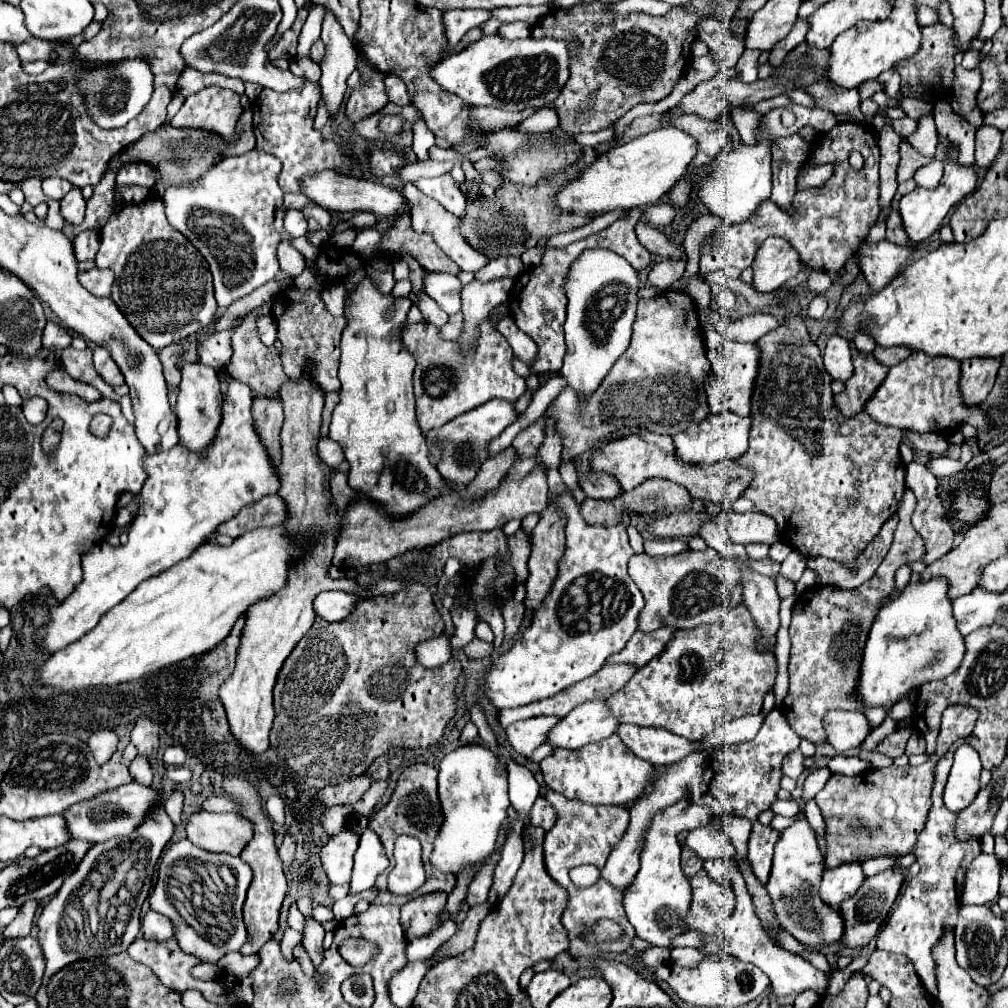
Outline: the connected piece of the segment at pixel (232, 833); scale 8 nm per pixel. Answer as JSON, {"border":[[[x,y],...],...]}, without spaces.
{"border":[[[199,811],[187,819],[187,839],[201,849],[239,855],[243,843],[251,839],[251,825],[235,813]]]}

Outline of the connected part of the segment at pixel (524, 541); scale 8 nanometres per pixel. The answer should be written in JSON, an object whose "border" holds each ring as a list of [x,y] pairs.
{"border":[[[519,529],[515,535],[507,537],[507,547],[509,547],[509,555],[507,555],[507,563],[513,567],[515,571],[515,583],[523,583],[527,579],[527,571],[525,571],[525,563],[529,559],[531,547],[529,547],[529,539],[523,533],[523,529]]]}

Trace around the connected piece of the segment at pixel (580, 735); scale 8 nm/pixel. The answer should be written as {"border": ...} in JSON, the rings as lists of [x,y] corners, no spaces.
{"border":[[[587,701],[575,707],[549,733],[547,743],[555,749],[577,751],[589,743],[607,739],[615,733],[619,721],[609,715],[605,701]]]}

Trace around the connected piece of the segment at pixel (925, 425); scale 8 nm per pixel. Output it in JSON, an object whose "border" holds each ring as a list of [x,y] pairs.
{"border":[[[909,355],[903,363],[889,369],[887,379],[867,401],[867,413],[883,423],[901,431],[913,433],[937,433],[949,435],[961,425],[969,423],[979,431],[989,431],[995,419],[987,415],[981,405],[965,405],[961,387],[961,363],[955,359],[927,359],[927,355]]]}

